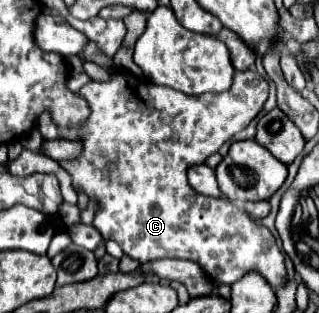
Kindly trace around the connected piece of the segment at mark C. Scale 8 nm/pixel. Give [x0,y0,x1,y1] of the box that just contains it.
[58,69,284,289]

